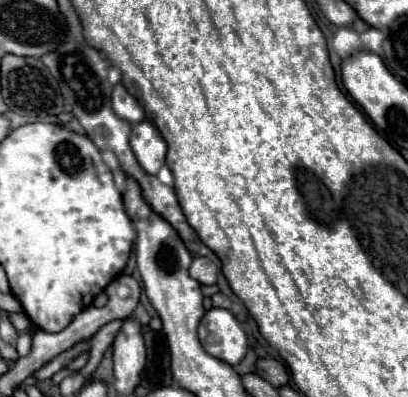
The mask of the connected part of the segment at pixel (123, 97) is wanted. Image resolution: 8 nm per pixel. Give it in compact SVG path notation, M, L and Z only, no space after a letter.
M122 84L114 86L112 92L112 110L116 112L116 116L124 118L130 124L138 124L144 120L144 110L142 106L136 102L136 98L132 98L126 88Z

